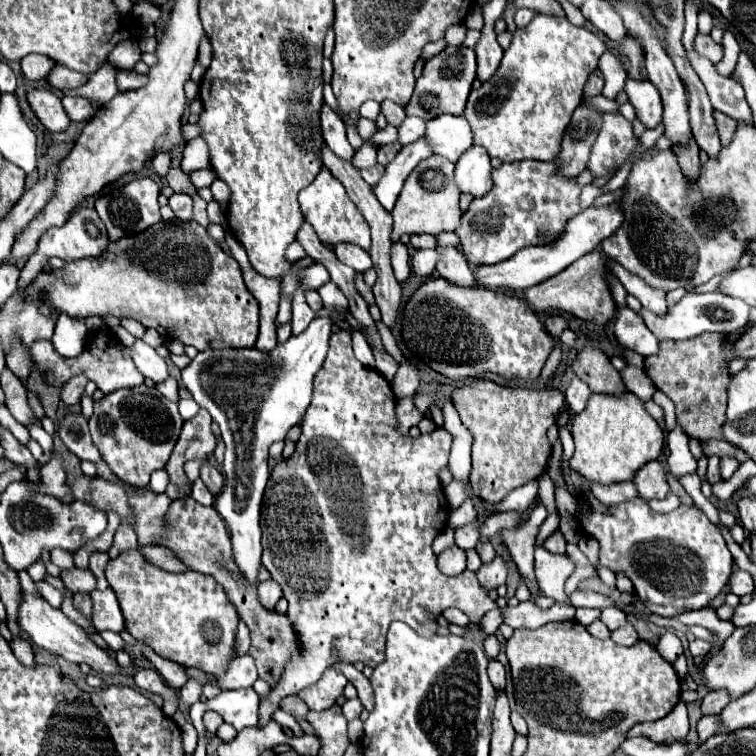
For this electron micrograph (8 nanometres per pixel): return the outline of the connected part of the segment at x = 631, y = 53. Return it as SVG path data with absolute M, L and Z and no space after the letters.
M626 37L622 43L614 43L610 41L620 53L624 53L624 57L630 61L630 71L628 71L628 77L632 79L642 79L642 59L644 59L644 53L642 53L642 47L640 43L634 39L634 37Z

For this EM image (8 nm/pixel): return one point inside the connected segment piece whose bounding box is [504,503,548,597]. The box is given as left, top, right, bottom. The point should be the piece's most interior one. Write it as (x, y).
(520, 542)

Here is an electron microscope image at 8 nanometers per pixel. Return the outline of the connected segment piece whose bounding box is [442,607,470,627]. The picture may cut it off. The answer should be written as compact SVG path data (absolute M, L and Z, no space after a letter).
M456 607L446 609L442 615L446 617L446 621L448 621L448 623L456 623L456 625L460 625L460 627L466 627L466 625L470 623L470 621L468 621L468 617L466 617L460 609L456 609Z

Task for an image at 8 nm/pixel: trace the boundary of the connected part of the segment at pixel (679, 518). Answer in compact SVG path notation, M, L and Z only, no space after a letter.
M636 497L618 505L606 505L606 511L590 509L588 513L576 515L582 531L600 543L600 565L610 571L622 571L632 583L640 601L656 615L672 617L684 611L696 611L710 605L726 587L732 573L734 559L726 547L720 529L710 523L710 519L698 507L680 505L676 513L656 513L650 509L648 501Z

